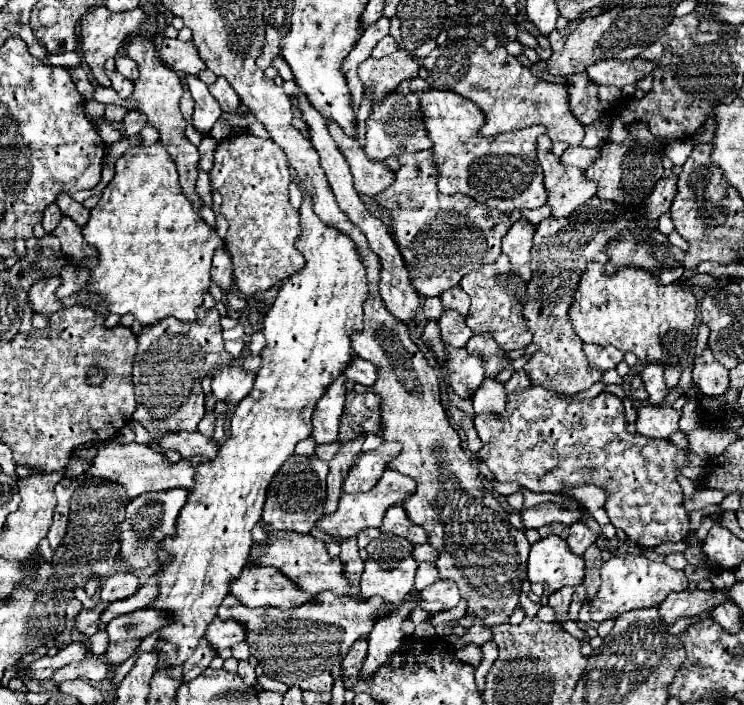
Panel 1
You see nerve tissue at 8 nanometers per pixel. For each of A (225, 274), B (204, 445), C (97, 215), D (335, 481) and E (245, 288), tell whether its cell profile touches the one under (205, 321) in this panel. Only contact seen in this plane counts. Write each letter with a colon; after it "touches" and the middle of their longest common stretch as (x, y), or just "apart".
A: apart
B: touches (176, 431)
C: touches (176, 318)
D: apart
E: apart

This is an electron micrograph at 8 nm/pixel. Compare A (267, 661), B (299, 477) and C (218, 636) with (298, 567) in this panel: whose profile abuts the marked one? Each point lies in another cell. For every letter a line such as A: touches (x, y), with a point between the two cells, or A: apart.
A: touches (332, 592)
B: touches (296, 531)
C: apart

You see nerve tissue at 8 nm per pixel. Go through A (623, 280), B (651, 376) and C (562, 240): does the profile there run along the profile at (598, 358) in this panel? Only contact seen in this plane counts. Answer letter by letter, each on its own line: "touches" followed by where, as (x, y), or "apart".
A: touches (606, 346)
B: apart
C: touches (586, 356)

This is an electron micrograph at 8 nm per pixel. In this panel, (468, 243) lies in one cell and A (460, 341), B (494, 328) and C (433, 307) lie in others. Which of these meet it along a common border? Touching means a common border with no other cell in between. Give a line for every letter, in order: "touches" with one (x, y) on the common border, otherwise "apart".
A: apart
B: touches (478, 268)
C: touches (430, 296)

